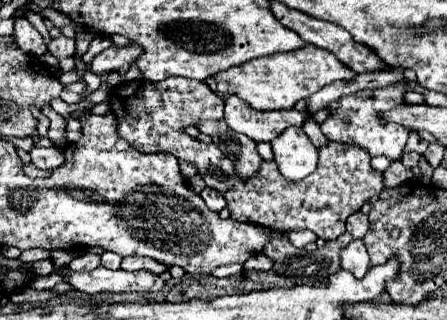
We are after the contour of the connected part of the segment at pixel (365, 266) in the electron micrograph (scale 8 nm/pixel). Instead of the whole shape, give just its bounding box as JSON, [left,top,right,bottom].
[340,240,370,278]

